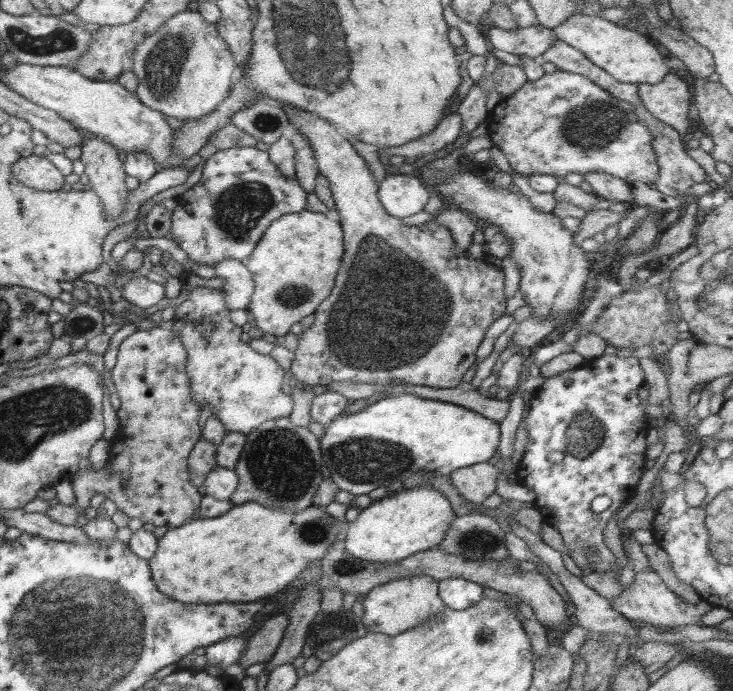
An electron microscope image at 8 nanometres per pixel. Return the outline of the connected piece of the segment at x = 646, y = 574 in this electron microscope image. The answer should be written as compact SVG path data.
M630 531L626 532L623 539L622 546L624 546L624 550L629 552L628 560L632 563L635 576L633 583L629 587L623 588L620 595L609 601L610 607L623 614L624 618L628 618L628 620L658 626L658 628L670 628L672 630L672 628L686 626L686 624L705 626L702 623L702 616L708 614L714 606L702 599L696 604L684 601L682 597L668 589L664 581L658 576L658 573L652 569L648 557L643 553L641 544L630 535Z

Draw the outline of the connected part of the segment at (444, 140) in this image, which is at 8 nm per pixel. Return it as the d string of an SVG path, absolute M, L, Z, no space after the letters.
M453 111L444 117L444 120L430 134L424 134L421 138L416 138L404 146L379 147L378 154L388 157L405 156L408 161L416 161L419 155L434 153L447 144L455 142L460 136L462 126L462 117Z

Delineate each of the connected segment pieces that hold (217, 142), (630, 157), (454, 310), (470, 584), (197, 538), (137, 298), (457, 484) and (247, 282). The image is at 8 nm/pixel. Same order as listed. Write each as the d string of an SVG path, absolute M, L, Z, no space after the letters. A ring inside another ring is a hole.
M226 123L222 128L216 130L216 133L212 133L212 137L204 143L204 147L198 151L198 154L200 154L201 158L207 159L219 150L243 146L255 147L256 143L256 138L250 136L244 130L240 130L232 123Z
M557 70L536 81L527 80L512 96L501 96L487 116L487 130L493 144L506 156L515 175L548 174L562 181L570 172L604 172L627 182L638 181L648 188L658 180L658 161L652 147L652 131L638 121L634 105L616 99L581 74Z
M266 99L281 109L286 108L286 106L290 107L289 121L294 124L297 130L300 130L306 136L308 144L312 146L314 158L316 158L319 168L319 174L322 174L322 176L328 179L332 199L334 200L336 210L340 214L339 224L343 229L343 244L345 249L342 266L340 266L340 272L336 276L336 286L334 286L332 294L316 308L314 323L304 333L298 336L298 347L296 348L290 368L293 374L291 381L307 388L314 387L316 384L326 386L334 381L366 382L368 384L379 385L386 384L386 382L404 382L404 384L417 384L436 388L454 388L460 386L462 377L476 360L476 350L484 340L486 331L496 319L505 315L507 298L504 294L504 274L502 270L495 269L484 258L472 260L467 256L466 252L462 255L456 255L453 252L454 242L450 232L435 221L430 221L420 226L408 227L403 224L402 220L387 214L380 205L377 196L378 187L376 187L376 180L372 176L372 172L370 172L368 163L356 152L354 145L346 139L346 136L340 134L336 128L332 127L332 124L328 123L326 119L323 119L317 113L301 109L290 103L284 103L278 99ZM428 356L434 356L434 362L436 362L434 364L434 372L420 372L420 364L416 368L416 362L424 360L426 366L428 366L428 360L430 360Z
M450 577L439 580L439 596L442 602L456 610L478 604L484 596L482 588L482 585L464 578Z
M250 501L233 505L228 512L218 517L200 517L169 529L158 539L158 550L148 561L148 566L158 590L187 605L265 599L264 596L275 595L290 586L304 570L310 568L310 564L321 564L322 558L336 547L338 534L346 530L348 525L345 521L342 524L321 505L312 504L304 510L290 512Z
M146 277L134 278L123 286L123 300L136 306L137 311L156 306L162 298L165 298L164 285L149 280Z
M483 462L454 470L448 478L460 496L474 504L482 505L485 498L496 490L499 473L496 466Z
M227 259L215 265L214 270L218 278L224 278L226 284L220 288L224 295L224 302L228 310L248 309L250 298L254 294L254 274L245 266L244 262Z

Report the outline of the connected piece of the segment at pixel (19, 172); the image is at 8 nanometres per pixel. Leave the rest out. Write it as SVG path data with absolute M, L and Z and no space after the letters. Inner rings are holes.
M32 153L30 156L20 158L11 165L11 168L14 178L33 190L61 190L66 183L65 176L44 154Z

